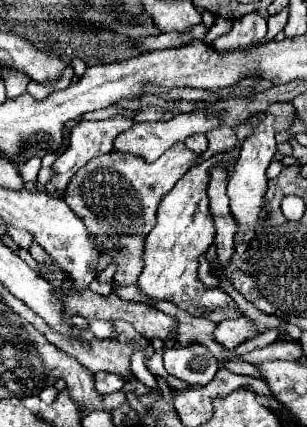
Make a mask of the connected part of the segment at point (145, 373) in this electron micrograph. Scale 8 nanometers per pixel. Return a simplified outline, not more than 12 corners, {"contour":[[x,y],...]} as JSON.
{"contour":[[143,351],[132,355],[130,365],[132,373],[139,381],[155,383],[155,376],[145,365]]}

